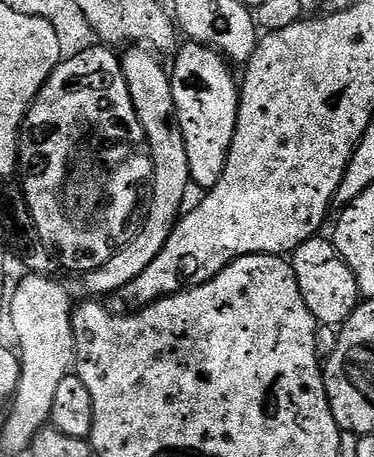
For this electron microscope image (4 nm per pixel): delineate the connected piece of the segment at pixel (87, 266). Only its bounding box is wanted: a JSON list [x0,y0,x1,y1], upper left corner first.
[18,44,154,274]

